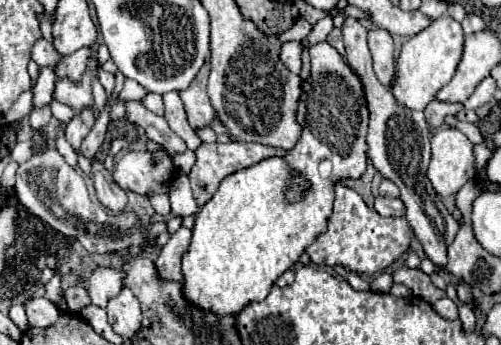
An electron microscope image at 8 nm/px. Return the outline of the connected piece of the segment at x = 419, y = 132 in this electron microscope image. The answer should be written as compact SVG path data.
M346 17L342 25L344 35L344 47L346 47L346 61L348 65L362 77L368 111L370 111L370 129L368 129L368 159L374 163L374 167L400 189L400 199L406 205L406 217L408 223L414 229L416 239L422 243L422 249L426 257L444 269L446 265L446 249L454 241L458 223L450 215L450 211L444 207L438 193L434 193L428 177L426 177L426 165L430 161L430 127L426 123L426 117L422 111L414 111L408 107L402 107L390 89L386 89L372 71L372 55L368 49L368 31L360 25L358 19Z

